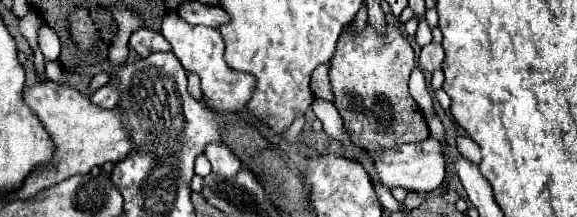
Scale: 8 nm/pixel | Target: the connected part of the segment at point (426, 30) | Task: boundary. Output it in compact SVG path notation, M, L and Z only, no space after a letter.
M425 16L419 20L419 28L417 28L415 38L417 38L419 46L425 46L425 44L429 44L432 41L432 31L429 24L427 24L427 20L425 20Z

